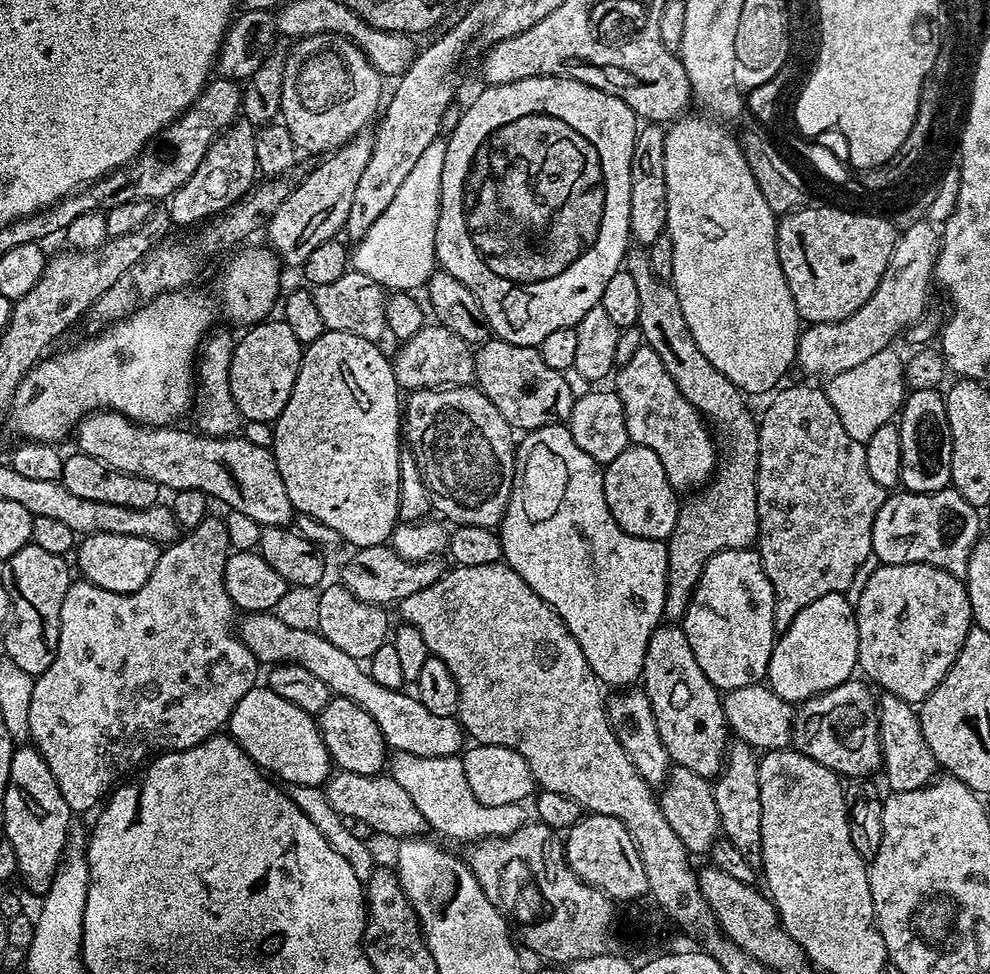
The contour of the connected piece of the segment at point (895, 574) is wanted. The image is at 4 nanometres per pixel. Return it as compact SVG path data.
M880 564L871 572L870 582L866 582L866 590L862 590L862 598L855 600L854 607L859 671L864 671L863 675L877 689L884 688L880 690L913 706L923 704L938 682L946 678L962 650L962 642L966 642L966 634L974 627L970 598L963 579L929 564Z

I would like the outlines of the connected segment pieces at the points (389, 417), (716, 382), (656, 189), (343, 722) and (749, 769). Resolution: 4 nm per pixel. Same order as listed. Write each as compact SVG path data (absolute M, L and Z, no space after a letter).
M325 330L319 338L303 349L300 358L298 378L294 382L294 390L290 390L290 398L282 410L282 414L274 422L276 428L272 432L270 447L272 456L278 462L278 474L282 474L282 482L286 482L286 494L290 494L290 502L297 513L317 520L324 528L337 532L344 540L349 540L356 548L365 548L385 543L395 531L400 520L398 498L400 497L400 454L402 451L402 389L396 382L392 369L392 360L379 352L377 345L366 338L358 338L358 334L345 332L329 332Z
M640 246L629 247L622 265L623 271L628 272L634 278L638 289L638 325L644 336L644 343L649 344L662 358L662 366L666 366L666 374L674 378L678 390L685 398L696 407L701 417L714 429L715 435L722 441L722 447L718 452L718 467L712 474L712 479L703 485L704 492L697 491L693 500L683 501L680 513L676 519L676 525L666 543L668 545L668 600L674 602L680 599L687 601L691 597L696 583L700 581L702 570L706 562L715 552L725 552L731 548L751 549L757 543L760 535L760 519L758 518L758 494L756 493L756 471L758 470L758 454L760 453L760 430L757 417L752 417L748 409L745 393L726 378L698 350L698 342L690 334L686 326L686 318L682 314L682 302L678 302L678 294L671 283L654 274L654 266L650 266L650 258L647 251Z
M648 122L636 133L634 154L630 162L630 226L629 237L637 245L647 246L658 242L668 227L666 206L666 138L659 123Z
M333 696L318 713L318 727L322 742L339 771L366 776L378 776L385 771L390 749L382 730L378 730L378 722L374 722L374 718L356 702L350 702L350 698Z
M733 739L726 749L724 767L715 777L713 796L720 815L720 831L723 839L735 847L748 863L760 864L760 847L762 846L762 798L758 790L758 770L760 762L757 749L746 742Z

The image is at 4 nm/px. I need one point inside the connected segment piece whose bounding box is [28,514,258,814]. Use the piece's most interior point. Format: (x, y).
(159, 670)

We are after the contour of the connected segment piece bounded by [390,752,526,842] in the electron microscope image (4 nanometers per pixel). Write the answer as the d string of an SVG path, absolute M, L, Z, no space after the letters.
M396 752L390 760L390 777L410 794L411 801L418 806L433 833L441 832L452 840L477 842L490 836L512 838L525 827L523 803L486 806L474 798L474 790L470 790L470 784L466 782L464 761L459 755L422 758L418 754Z

